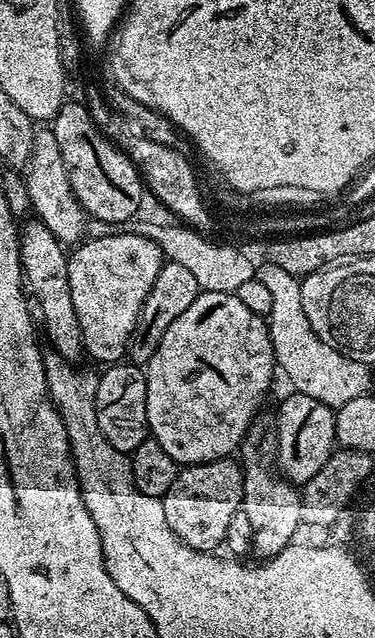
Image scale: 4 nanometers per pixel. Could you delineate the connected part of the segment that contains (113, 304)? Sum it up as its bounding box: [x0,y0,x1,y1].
[67,231,165,363]

